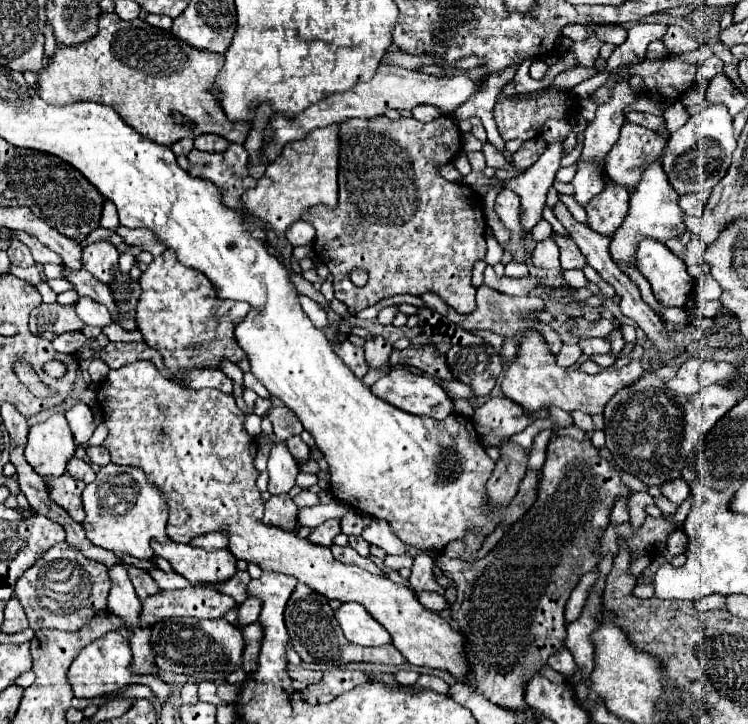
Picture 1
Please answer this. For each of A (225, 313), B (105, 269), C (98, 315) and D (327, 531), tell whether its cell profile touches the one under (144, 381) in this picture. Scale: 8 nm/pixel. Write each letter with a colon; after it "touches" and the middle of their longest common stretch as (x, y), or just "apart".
A: touches (178, 383)
B: apart
C: apart
D: touches (317, 543)

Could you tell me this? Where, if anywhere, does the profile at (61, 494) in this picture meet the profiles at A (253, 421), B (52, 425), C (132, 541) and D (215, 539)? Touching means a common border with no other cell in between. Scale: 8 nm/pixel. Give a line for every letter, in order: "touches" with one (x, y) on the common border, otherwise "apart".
A: apart
B: touches (57, 476)
C: touches (82, 504)
D: apart

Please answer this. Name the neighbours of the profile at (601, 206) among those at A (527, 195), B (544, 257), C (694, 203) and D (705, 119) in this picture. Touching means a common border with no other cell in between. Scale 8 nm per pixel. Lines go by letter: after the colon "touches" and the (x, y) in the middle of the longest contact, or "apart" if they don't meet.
A: apart
B: apart
C: apart
D: apart

